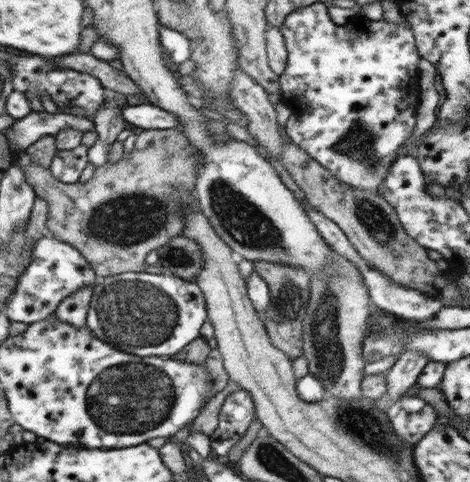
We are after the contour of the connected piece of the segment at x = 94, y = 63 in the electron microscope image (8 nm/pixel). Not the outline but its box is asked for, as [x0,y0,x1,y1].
[48,53,146,102]

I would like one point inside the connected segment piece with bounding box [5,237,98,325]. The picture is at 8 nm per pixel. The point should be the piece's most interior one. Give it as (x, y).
(56, 270)

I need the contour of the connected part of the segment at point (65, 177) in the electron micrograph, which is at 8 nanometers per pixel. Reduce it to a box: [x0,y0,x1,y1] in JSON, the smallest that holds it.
[50,143,89,184]

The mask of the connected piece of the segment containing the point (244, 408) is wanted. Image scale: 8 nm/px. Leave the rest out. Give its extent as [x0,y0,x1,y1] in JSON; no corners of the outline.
[209,391,255,458]

